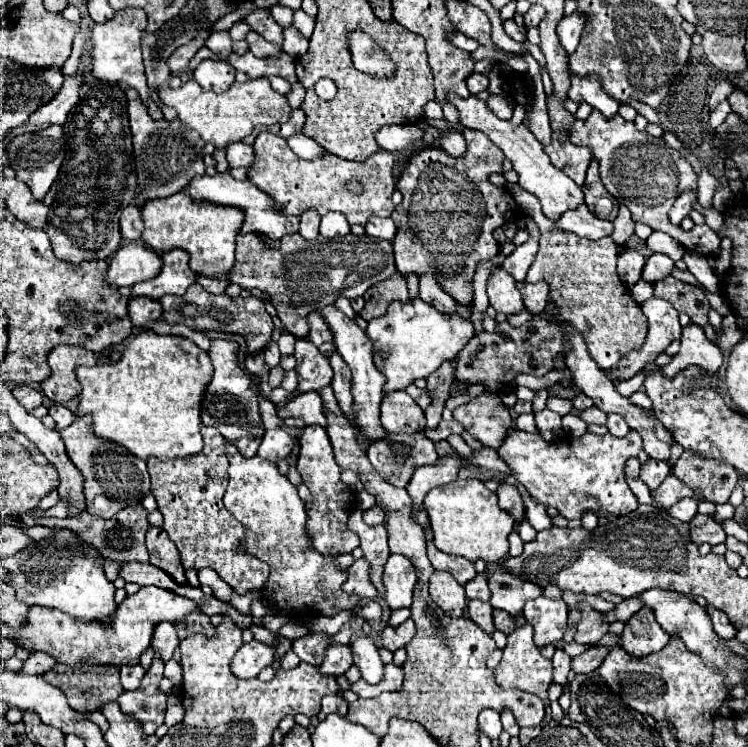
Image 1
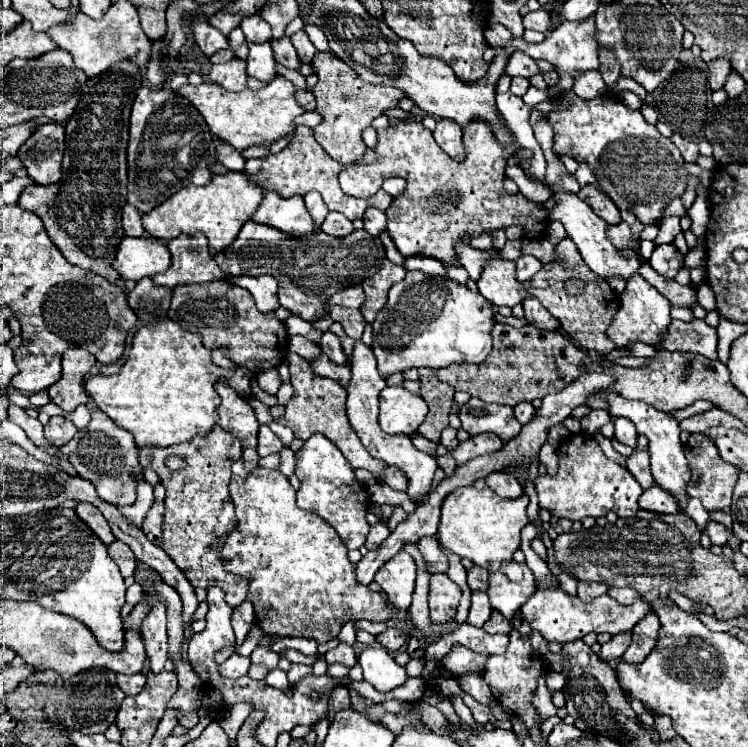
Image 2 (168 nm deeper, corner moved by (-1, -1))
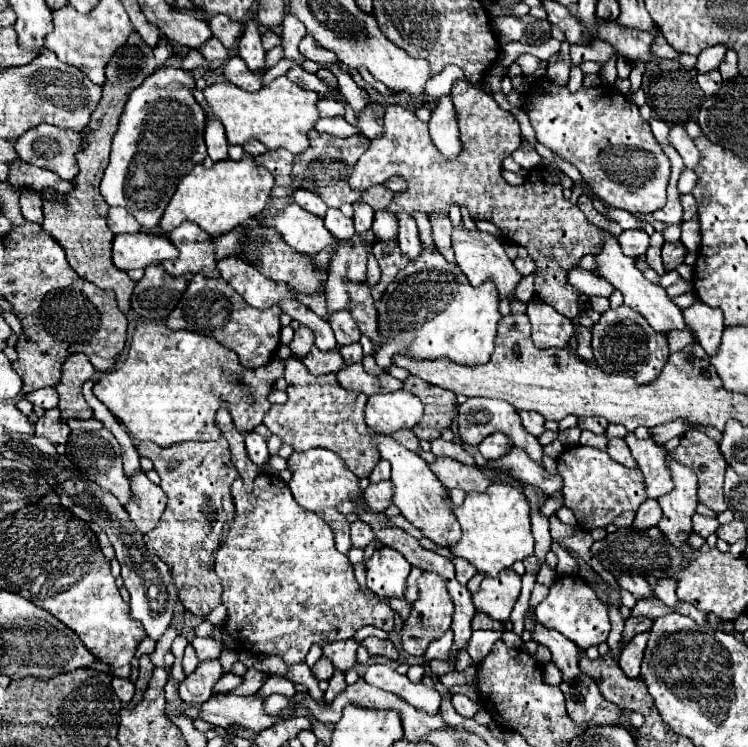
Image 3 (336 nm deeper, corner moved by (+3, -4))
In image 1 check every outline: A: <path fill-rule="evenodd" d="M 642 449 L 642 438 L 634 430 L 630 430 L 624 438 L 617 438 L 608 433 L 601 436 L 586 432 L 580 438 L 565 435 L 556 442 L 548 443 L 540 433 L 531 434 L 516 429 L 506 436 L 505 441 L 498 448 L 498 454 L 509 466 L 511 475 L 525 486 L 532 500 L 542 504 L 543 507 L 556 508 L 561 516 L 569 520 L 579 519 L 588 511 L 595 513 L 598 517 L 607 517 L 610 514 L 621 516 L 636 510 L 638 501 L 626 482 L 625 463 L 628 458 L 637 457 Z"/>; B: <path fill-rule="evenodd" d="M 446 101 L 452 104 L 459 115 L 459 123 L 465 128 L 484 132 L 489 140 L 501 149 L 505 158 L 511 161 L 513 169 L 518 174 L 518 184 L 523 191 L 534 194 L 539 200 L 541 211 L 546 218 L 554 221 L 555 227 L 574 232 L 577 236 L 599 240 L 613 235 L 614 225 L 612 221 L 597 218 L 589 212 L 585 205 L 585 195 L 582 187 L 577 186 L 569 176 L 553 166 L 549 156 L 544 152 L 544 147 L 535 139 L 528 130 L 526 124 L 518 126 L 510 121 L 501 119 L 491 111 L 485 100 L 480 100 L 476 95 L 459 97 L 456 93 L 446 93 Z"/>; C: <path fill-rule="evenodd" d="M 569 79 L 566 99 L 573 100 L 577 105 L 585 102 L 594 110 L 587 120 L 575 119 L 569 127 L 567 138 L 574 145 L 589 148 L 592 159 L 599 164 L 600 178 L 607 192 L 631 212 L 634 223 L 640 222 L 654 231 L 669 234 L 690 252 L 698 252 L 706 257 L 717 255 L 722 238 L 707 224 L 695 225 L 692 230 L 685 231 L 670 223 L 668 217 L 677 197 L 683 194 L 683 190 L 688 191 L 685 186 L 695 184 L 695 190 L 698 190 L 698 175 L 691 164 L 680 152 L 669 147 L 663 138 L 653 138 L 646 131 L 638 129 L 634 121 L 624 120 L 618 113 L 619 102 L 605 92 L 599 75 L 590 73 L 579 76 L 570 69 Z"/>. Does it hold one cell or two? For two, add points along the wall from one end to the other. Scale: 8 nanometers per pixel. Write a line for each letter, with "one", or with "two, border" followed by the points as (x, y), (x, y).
A: one
B: two, border (584, 205), (582, 204), (575, 210), (567, 210), (554, 221)
C: two, border (594, 110), (598, 110), (606, 116), (618, 113)

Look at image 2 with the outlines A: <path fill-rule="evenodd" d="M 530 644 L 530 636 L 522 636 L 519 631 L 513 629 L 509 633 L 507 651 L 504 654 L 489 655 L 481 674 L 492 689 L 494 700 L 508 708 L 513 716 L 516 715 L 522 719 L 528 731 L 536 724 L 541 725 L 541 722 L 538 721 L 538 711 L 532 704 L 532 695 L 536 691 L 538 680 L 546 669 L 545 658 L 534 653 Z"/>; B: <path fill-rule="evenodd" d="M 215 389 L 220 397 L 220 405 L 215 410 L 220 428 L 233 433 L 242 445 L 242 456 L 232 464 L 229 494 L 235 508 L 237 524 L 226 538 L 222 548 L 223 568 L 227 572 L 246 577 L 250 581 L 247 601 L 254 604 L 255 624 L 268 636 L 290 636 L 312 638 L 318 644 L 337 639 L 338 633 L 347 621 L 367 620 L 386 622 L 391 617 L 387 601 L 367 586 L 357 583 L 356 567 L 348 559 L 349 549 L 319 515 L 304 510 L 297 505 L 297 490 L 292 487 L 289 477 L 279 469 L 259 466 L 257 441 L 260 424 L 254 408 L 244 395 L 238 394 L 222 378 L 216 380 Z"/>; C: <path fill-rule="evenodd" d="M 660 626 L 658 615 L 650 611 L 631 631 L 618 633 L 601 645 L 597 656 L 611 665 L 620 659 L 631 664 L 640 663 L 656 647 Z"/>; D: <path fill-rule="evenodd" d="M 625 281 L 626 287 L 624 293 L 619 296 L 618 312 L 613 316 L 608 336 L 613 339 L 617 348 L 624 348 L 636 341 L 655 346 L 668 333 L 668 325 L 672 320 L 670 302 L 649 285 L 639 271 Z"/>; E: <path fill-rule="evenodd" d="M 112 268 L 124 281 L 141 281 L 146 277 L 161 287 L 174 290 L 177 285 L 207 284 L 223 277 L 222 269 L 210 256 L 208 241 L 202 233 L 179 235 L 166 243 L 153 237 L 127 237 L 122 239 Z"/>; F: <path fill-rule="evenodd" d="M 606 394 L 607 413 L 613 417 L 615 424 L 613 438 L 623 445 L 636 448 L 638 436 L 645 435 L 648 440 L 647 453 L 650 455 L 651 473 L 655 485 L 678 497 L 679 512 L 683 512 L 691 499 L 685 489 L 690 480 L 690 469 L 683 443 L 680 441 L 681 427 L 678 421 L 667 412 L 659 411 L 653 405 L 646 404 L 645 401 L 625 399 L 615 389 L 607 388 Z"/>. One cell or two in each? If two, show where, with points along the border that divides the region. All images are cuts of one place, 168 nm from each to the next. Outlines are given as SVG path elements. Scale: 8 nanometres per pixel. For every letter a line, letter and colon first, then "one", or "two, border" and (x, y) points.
A: one
B: two, border (241, 457), (246, 470), (256, 465), (258, 466)
C: two, border (631, 631), (630, 642), (621, 654), (621, 658)
D: one
E: two, border (167, 243), (170, 264), (167, 269), (158, 272), (151, 278)
F: two, border (613, 418), (623, 416), (628, 419), (634, 425), (638, 435)

